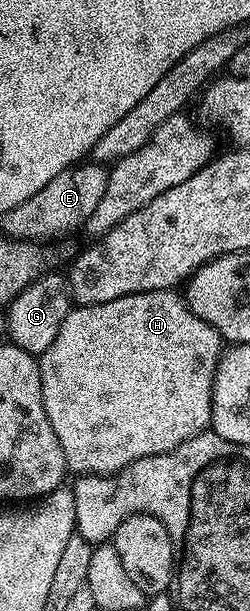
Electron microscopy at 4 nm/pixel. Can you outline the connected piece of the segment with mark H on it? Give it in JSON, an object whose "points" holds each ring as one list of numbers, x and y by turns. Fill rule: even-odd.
{"points":[[177,289,149,290,139,294,120,296,116,300,108,300,104,304,75,305,71,308,64,324,60,324,60,332,56,332,56,340,38,358,44,412,48,416,48,424,52,424,52,432,56,432,56,440,60,440,60,448,64,452,67,471,74,476,114,474,144,456,156,456,174,450,184,440,203,433,210,425,212,384,216,376,216,364,220,360,223,349,222,337,212,328,212,324,200,320,200,316,196,316,196,312,192,312,185,297]]}

